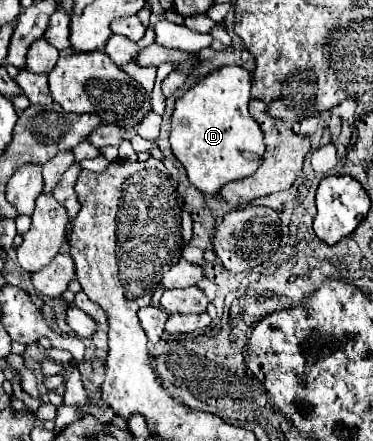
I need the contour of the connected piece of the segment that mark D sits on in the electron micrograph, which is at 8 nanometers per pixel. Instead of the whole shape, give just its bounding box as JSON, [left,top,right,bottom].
[170,67,264,195]

